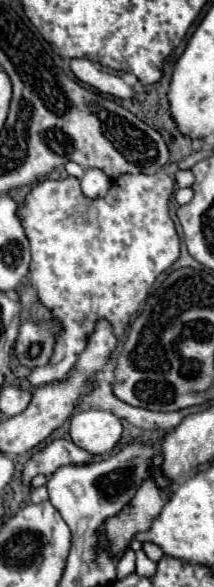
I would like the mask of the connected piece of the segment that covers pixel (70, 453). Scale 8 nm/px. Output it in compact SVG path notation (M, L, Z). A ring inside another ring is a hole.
M53 440L49 446L45 446L43 450L35 452L25 468L23 468L23 484L29 484L33 476L37 474L45 474L51 476L59 466L67 466L67 464L85 464L89 462L93 456L89 452L85 452L83 448L75 446L71 440Z

